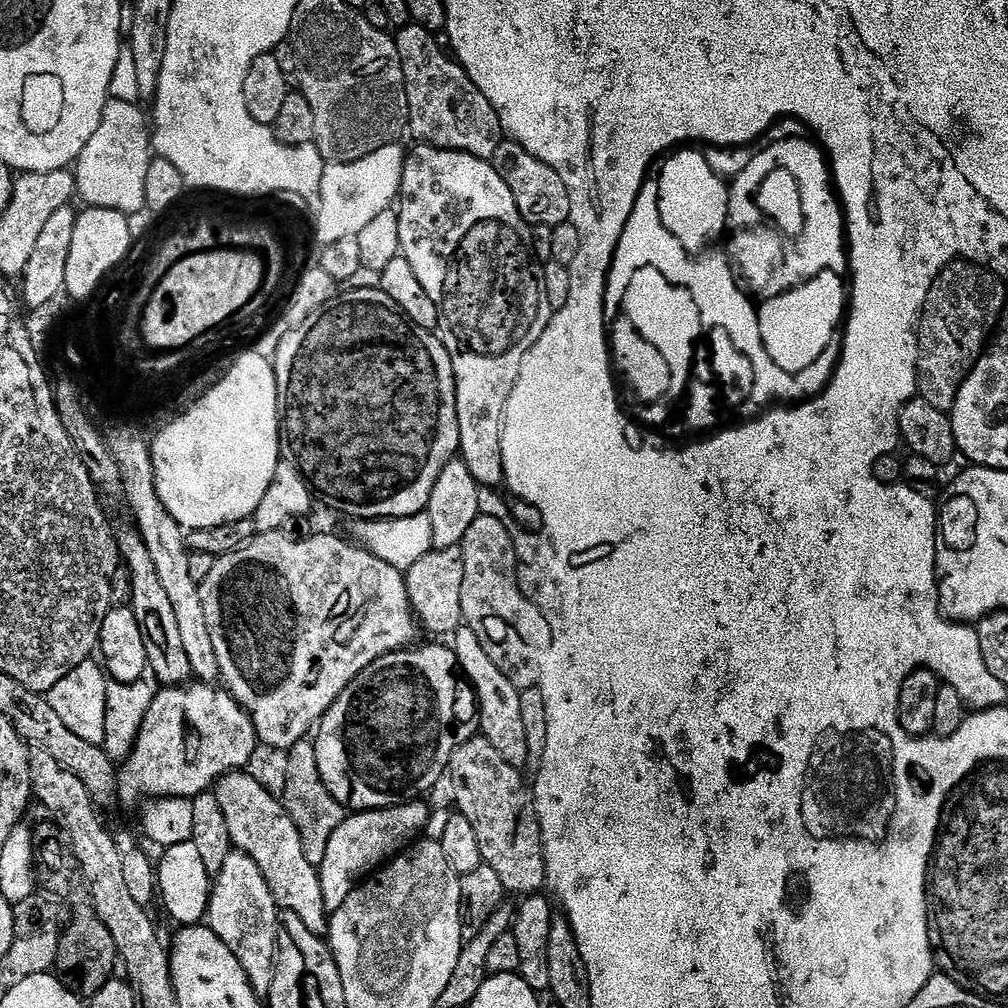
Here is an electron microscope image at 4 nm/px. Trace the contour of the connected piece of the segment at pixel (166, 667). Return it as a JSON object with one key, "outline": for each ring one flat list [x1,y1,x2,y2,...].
{"outline":[[136,530,116,532,116,544,120,547,121,561,126,565,127,579,132,585,130,607,138,618,140,629,144,631,148,667,151,675,156,675,155,683,160,686,184,686,193,679,190,658,186,658,186,650,182,650,182,637,178,630,178,618,174,618,174,606,170,606,170,597,158,578,158,570,150,558,150,550,146,550,146,542]]}

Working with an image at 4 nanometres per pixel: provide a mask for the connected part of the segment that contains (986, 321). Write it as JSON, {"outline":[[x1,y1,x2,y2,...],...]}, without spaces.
{"outline":[[953,262,940,271,930,286,920,327,916,329,914,350,918,354,918,396,930,402,934,410,951,413,966,378,984,355,994,329,1005,315,1004,284,1001,277,978,264]]}

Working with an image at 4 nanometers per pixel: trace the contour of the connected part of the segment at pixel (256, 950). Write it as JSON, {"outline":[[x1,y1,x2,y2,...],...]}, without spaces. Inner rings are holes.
{"outline":[[234,850,226,858,226,866,214,877,212,897,208,900,207,927,211,928,238,958,254,994,266,998,272,993,276,973,276,929,278,905,262,870,244,852]]}

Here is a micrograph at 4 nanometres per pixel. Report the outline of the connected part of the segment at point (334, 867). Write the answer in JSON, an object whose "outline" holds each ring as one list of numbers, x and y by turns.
{"outline":[[405,802,396,805,395,808,377,808,371,812,357,812,345,815,344,821,330,834,330,844,326,846,326,856,318,866,320,873,320,885,322,886,322,902,324,909,329,914,338,910,346,898,355,890,356,885,361,883,369,874,375,873,377,869,388,863,394,856,399,856,405,851,427,829,430,819,430,808,420,804,424,802]]}

